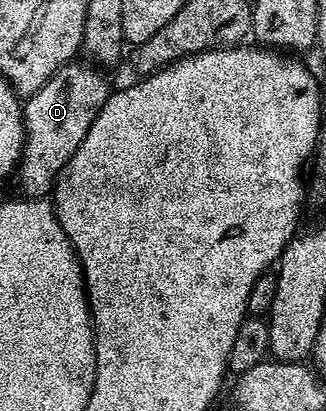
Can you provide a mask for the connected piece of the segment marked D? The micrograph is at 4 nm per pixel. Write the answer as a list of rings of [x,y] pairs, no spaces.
[[[76,64],[63,65],[37,93],[23,102],[24,155],[20,158],[18,178],[29,198],[47,198],[55,189],[62,167],[70,163],[70,155],[78,151],[78,143],[86,139],[90,123],[94,123],[98,111],[108,98],[110,86],[99,73],[101,70],[91,64]]]

